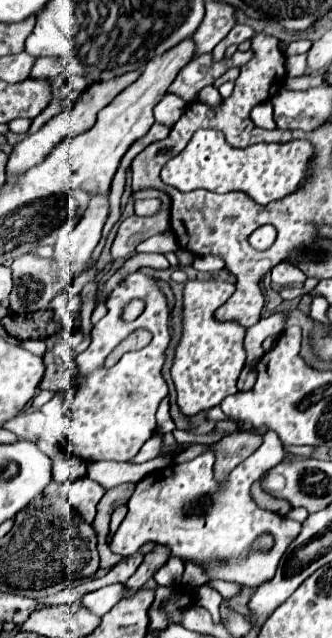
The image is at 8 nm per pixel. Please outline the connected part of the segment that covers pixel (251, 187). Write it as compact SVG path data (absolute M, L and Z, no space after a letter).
M197 131L191 143L161 171L161 179L167 185L177 187L179 191L193 191L195 187L205 187L209 191L227 193L227 191L245 191L255 197L257 203L267 205L275 199L281 199L293 193L299 183L305 179L307 163L313 155L309 141L289 141L289 143L257 143L245 149L235 149L225 143L225 137L219 131Z

